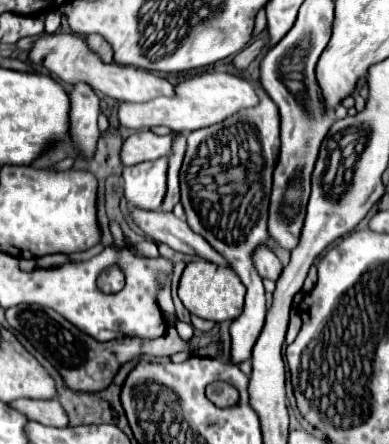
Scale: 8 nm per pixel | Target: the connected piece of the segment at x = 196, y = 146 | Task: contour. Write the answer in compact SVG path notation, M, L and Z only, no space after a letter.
M260 88L258 96L260 104L256 108L240 110L222 124L190 132L184 164L180 168L182 206L186 210L188 226L232 264L232 270L248 288L244 310L230 326L234 364L250 358L268 312L262 276L252 262L252 254L270 238L268 202L272 170L276 166L276 148L280 148L280 118L270 96Z

